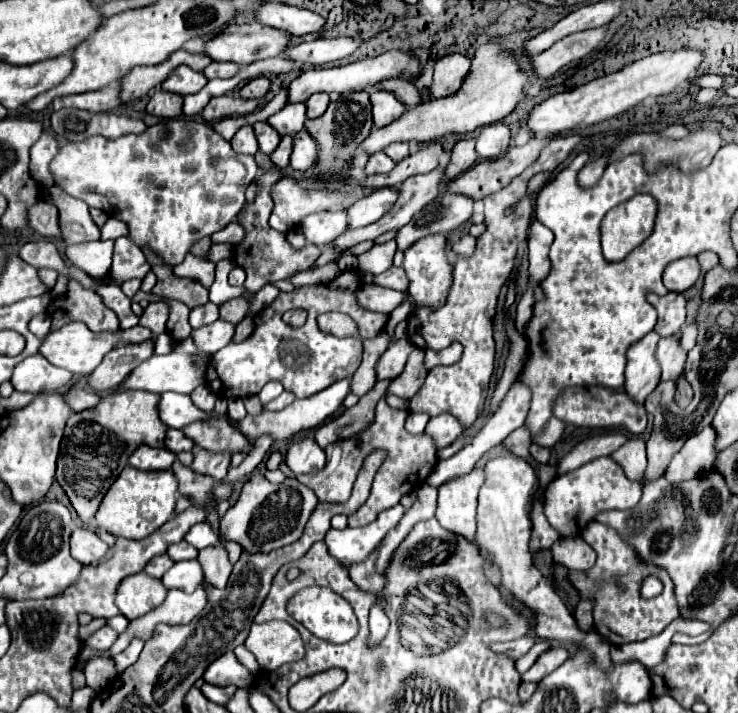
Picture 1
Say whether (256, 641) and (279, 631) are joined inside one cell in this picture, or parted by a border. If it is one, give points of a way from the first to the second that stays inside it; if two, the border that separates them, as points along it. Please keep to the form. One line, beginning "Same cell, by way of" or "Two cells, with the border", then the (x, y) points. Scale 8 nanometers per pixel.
Same cell, by way of (267, 634)

